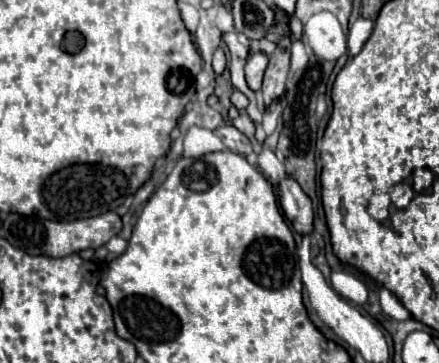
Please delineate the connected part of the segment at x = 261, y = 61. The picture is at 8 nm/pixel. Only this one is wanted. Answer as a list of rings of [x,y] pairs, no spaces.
[[[254,53],[246,63],[246,81],[254,93],[262,89],[262,79],[264,79],[266,67],[268,67],[268,57],[262,53]]]

